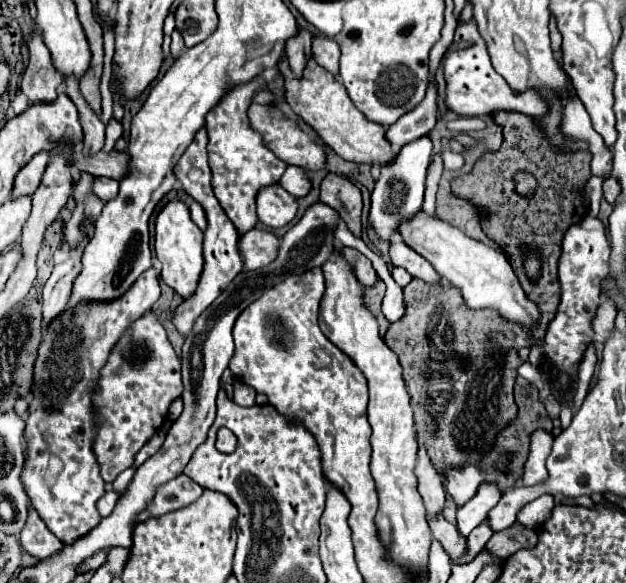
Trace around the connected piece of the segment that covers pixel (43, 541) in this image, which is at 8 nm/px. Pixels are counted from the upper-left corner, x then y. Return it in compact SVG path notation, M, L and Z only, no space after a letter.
M34 507L28 509L26 525L20 531L20 543L22 543L22 549L28 555L36 557L38 561L44 561L48 559L48 555L52 557L62 551L62 543L50 533L50 529L44 525L44 521L40 519Z

